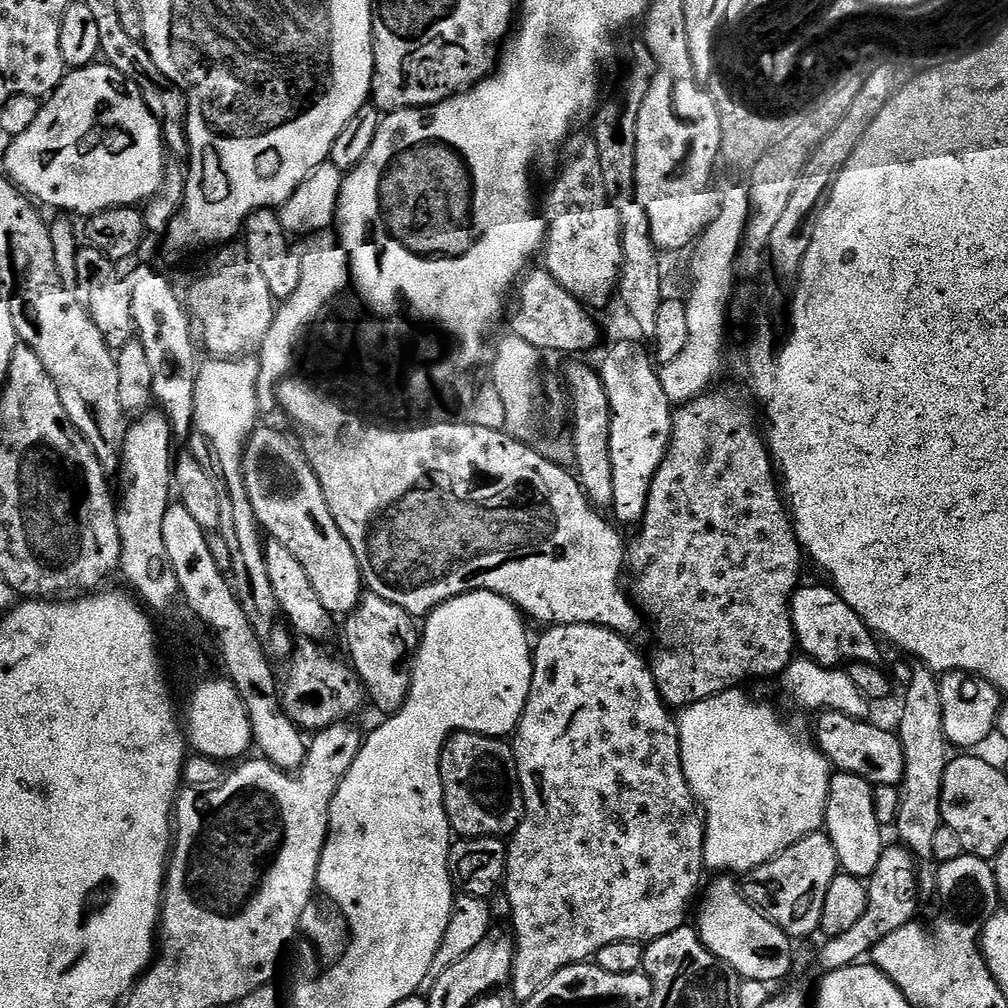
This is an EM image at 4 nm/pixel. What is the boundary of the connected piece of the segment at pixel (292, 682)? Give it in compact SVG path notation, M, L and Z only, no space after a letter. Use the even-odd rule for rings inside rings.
M301 639L299 643L288 661L278 668L278 695L285 715L308 734L315 734L329 724L351 721L352 715L366 704L360 679L343 659L332 660L331 654L317 641Z

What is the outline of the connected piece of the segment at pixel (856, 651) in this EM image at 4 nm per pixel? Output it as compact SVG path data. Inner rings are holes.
M812 584L809 588L797 587L792 593L792 630L796 635L799 651L809 660L823 668L843 669L849 664L879 665L880 648L877 637L862 622L850 606L836 592L835 588Z

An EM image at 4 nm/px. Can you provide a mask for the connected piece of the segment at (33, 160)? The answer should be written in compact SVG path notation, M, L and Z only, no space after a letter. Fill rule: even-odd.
M106 62L69 71L59 88L43 101L38 118L30 130L15 137L9 144L12 145L8 148L8 179L33 201L61 208L64 212L77 212L83 218L96 217L100 212L109 212L112 208L143 205L160 196L165 187L166 149L156 115L150 106L146 106L138 86L134 86L134 82L118 74L118 70Z

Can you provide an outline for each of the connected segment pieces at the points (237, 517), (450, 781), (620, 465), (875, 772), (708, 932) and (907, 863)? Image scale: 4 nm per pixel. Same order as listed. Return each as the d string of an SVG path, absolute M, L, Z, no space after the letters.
M208 358L205 359L205 364L201 363L199 365L196 381L194 382L194 396L192 398L192 428L194 432L197 432L198 435L201 436L204 440L212 440L212 452L216 455L216 460L220 463L220 472L224 475L224 480L228 483L228 496L232 499L232 509L227 509L226 512L226 528L228 524L228 528L232 532L228 532L224 536L224 540L228 543L228 560L232 563L232 572L230 568L230 583L232 585L232 590L235 592L236 597L238 598L238 602L242 606L242 610L247 614L248 620L251 622L253 628L256 629L257 633L265 634L264 632L268 632L272 628L272 619L277 619L280 607L278 606L278 598L274 598L274 590L270 587L270 578L266 575L266 564L264 562L264 547L262 545L262 539L260 540L260 536L262 537L262 529L259 524L256 523L256 515L254 514L254 510L250 506L250 500L248 495L246 494L246 490L244 489L244 481L240 474L240 461L244 454L244 446L249 436L252 435L254 429L257 427L258 421L256 421L256 416L258 417L258 405L256 403L256 382L258 379L258 364L255 359L248 360L249 358Z
M457 732L448 737L440 752L440 777L444 791L444 809L453 833L457 837L494 836L507 837L520 825L524 814L524 799L516 778L516 761L512 749L503 739L482 736L479 732Z
M615 341L608 346L598 371L612 415L608 438L614 490L610 508L622 523L636 526L644 517L652 478L668 452L674 408L663 393L660 374L650 359L649 349L647 352L641 341Z
M827 710L819 713L814 743L821 754L828 759L833 769L858 774L873 786L898 786L904 780L904 751L899 735L888 728L867 724L864 718L847 716L841 712Z
M716 878L707 888L708 885L703 889L702 896L705 896L705 900L699 901L700 913L694 921L700 941L735 975L737 972L737 977L771 985L775 980L789 975L792 972L794 944L788 935L746 902L735 879Z
M903 846L885 847L882 858L878 858L878 866L874 866L874 874L867 877L868 905L862 916L850 930L844 934L825 939L824 949L818 956L825 973L836 971L842 967L863 961L872 949L886 938L886 934L894 934L902 926L913 923L917 919L916 903L920 900L920 892L916 889L917 857Z

